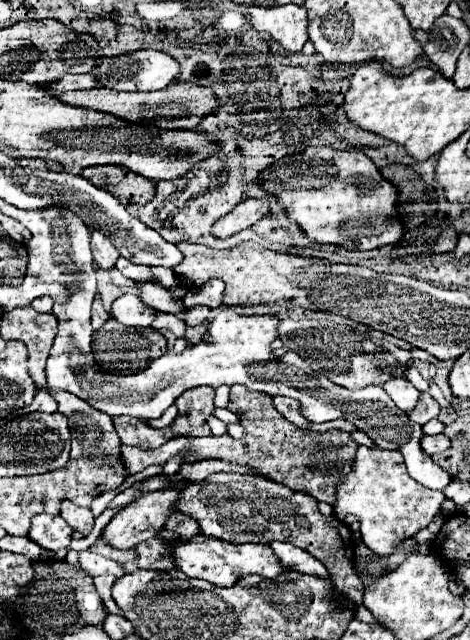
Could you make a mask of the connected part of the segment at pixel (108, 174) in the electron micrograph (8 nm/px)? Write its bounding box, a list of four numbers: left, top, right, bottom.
[81,167,155,205]

